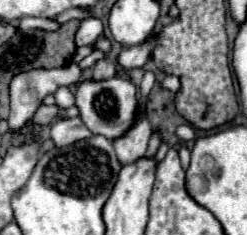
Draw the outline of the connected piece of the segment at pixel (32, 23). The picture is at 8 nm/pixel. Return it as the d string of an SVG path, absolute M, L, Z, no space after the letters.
M25 17L20 20L19 29L22 31L28 31L32 29L42 29L47 31L56 31L60 25L47 18L42 17Z

